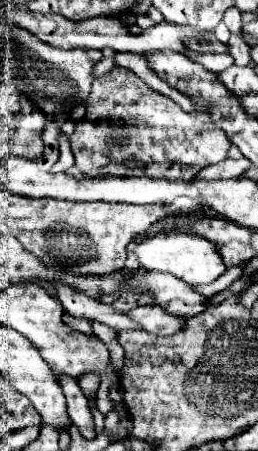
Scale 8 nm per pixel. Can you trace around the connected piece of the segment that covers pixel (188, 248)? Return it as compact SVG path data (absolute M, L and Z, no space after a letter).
M180 231L158 233L140 243L130 243L130 251L134 251L138 255L140 265L144 265L146 269L172 273L192 285L212 283L228 269L212 241L208 241L206 237L200 237L200 235L188 235L188 233L180 233Z

